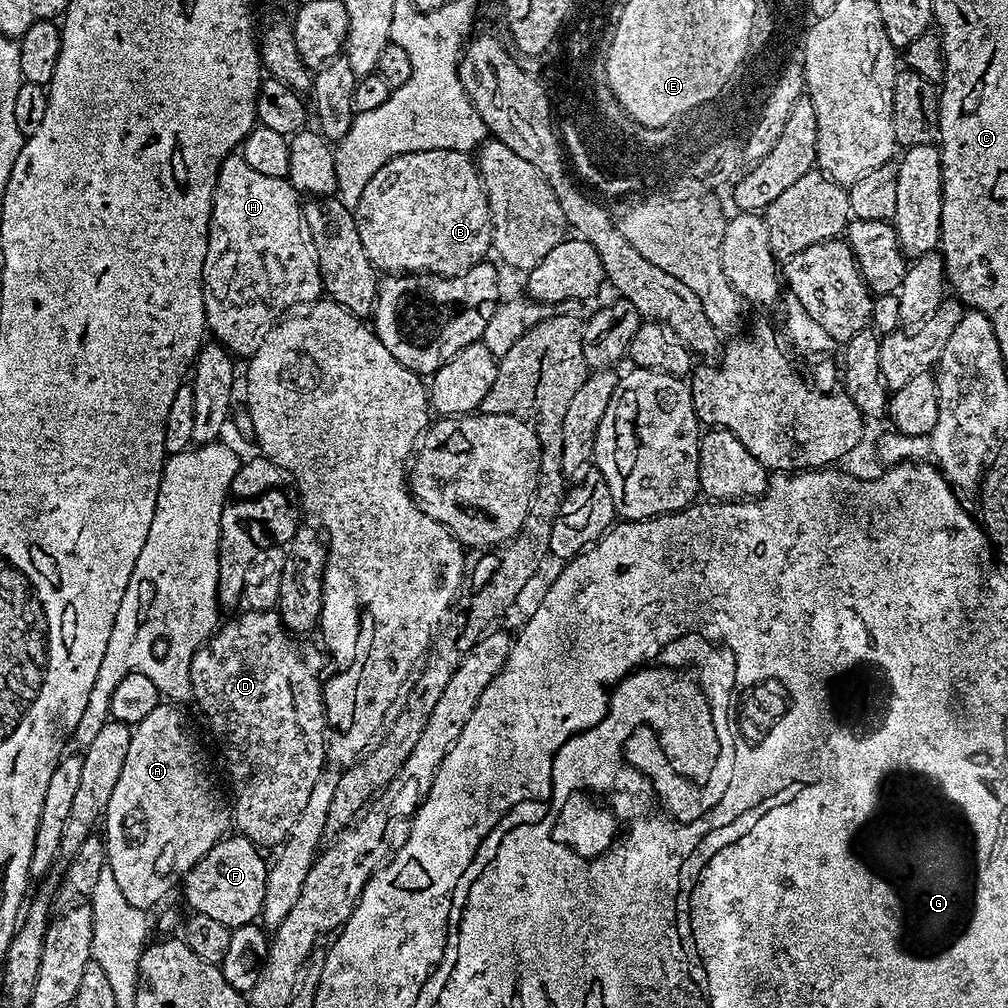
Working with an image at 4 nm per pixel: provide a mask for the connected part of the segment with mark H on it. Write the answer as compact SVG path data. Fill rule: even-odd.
M229 154L221 162L216 175L216 185L212 191L212 213L208 219L208 245L206 246L206 258L204 259L204 318L207 331L211 335L213 332L216 335L213 337L223 344L232 353L233 357L241 358L240 356L244 356L243 358L248 358L255 352L257 343L265 329L277 323L289 310L295 309L292 308L295 304L307 306L321 299L321 296L320 263L314 246L314 238L310 234L310 226L306 226L301 193L297 192L296 187L287 178L283 176L270 178L270 174L261 174L259 170L254 170L254 166L250 166L244 161L243 155Z

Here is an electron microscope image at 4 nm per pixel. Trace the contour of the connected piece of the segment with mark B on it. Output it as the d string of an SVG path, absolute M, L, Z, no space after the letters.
M453 148L407 152L387 160L374 178L366 182L366 190L362 190L352 209L352 217L358 226L358 238L362 238L366 249L366 258L384 274L431 272L438 276L459 276L481 263L492 248L492 215L477 161L469 153Z

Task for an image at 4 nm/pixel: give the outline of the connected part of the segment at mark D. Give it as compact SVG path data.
M244 610L241 616L228 620L219 625L212 635L197 648L190 662L190 678L192 679L192 700L198 711L204 715L220 752L224 755L224 768L228 771L228 780L236 791L236 801L230 807L234 817L234 828L239 835L245 836L257 846L264 844L283 845L288 839L294 822L298 822L298 814L302 814L306 801L310 798L310 790L314 790L314 782L318 782L320 773L325 771L326 764L326 717L325 717L325 693L326 688L320 685L320 671L324 668L325 649L319 643L311 644L308 638L301 638L285 628L280 621L279 611L251 611Z

